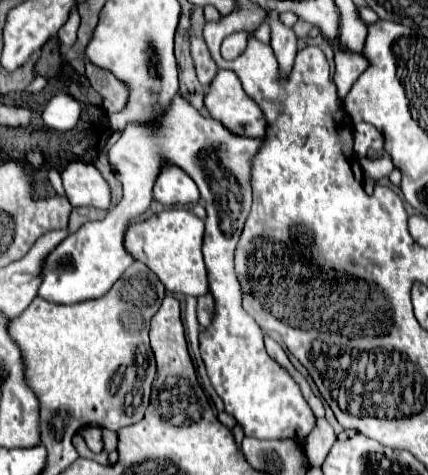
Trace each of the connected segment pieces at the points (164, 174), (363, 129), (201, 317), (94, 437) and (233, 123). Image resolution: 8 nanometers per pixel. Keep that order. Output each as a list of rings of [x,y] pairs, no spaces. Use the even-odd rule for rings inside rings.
[[[166,163],[162,165],[156,185],[154,185],[154,199],[164,205],[188,205],[196,203],[200,197],[196,183],[180,169],[178,165]]]
[[[358,123],[358,125],[354,125],[352,133],[354,133],[354,149],[356,149],[358,157],[366,157],[368,149],[382,151],[384,137],[376,127],[372,127],[368,123]]]
[[[207,294],[197,298],[197,318],[200,326],[205,329],[212,322],[214,316],[214,299]]]
[[[86,425],[84,429],[80,429],[80,433],[86,441],[86,445],[94,451],[94,453],[100,453],[102,451],[102,429],[100,427],[92,427],[92,425]]]
[[[218,71],[204,95],[204,105],[212,119],[220,121],[230,133],[242,137],[264,135],[264,115],[256,103],[244,93],[232,71]]]

